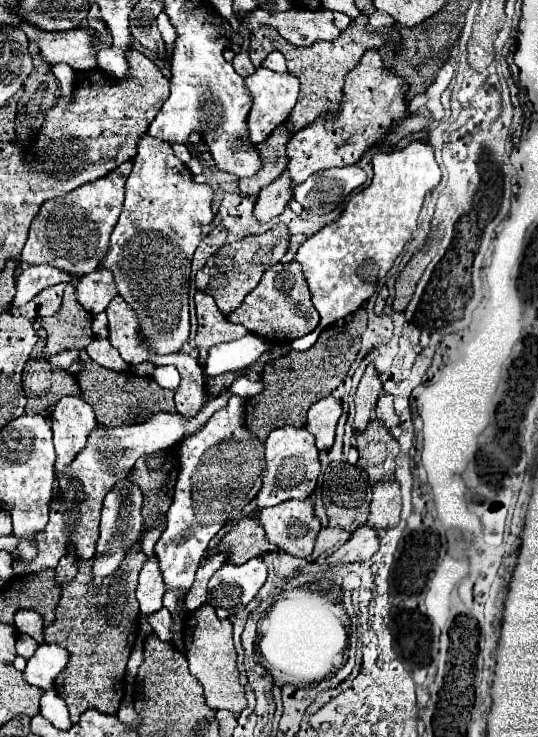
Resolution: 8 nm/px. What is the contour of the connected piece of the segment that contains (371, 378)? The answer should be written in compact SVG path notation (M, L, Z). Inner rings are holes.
M367 364L367 370L365 370L365 374L359 382L357 394L355 394L355 410L357 410L355 422L353 422L355 432L361 432L361 428L367 426L367 422L371 420L371 414L375 410L375 404L377 404L377 398L381 392L383 392L383 384L375 370L375 364Z

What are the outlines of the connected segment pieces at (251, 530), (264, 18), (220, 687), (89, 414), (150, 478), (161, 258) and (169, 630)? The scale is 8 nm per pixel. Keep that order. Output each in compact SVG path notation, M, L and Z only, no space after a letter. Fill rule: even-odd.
M245 514L233 528L227 532L211 552L225 552L227 560L233 564L243 564L255 556L265 556L273 552L275 544L269 544L259 516Z
M291 8L287 12L255 10L243 22L249 30L261 26L275 28L285 40L297 46L311 46L319 40L339 38L341 34L341 30L333 24L331 10L317 10L317 12L309 12L301 8Z
M205 604L203 608L185 616L185 620L183 620L183 640L185 640L185 654L187 654L187 660L189 660L189 672L195 674L197 680L201 680L207 704L213 710L225 708L229 712L239 714L247 706L247 698L245 698L245 688L239 682L237 652L235 652L235 646L233 646L233 626L231 626L231 622L227 618L219 620L215 610L209 604Z
M65 396L53 410L53 442L57 450L55 474L67 470L71 460L85 448L87 436L97 428L93 408L81 396Z
M173 448L167 452L151 454L147 458L139 458L133 470L129 472L131 474L129 482L139 486L143 492L143 508L141 508L143 532L147 532L147 528L155 528L155 524L159 524L159 520L167 516L167 510L173 502L173 488L179 474L179 460ZM155 456L165 458L159 470L149 468L147 464L147 458L155 458Z
M143 134L125 184L125 202L101 268L111 270L119 294L137 312L141 332L157 354L181 350L189 338L189 274L191 258L201 242L201 226L213 220L211 184L197 184L191 170L175 158L171 144Z
M161 608L159 612L155 612L153 616L149 616L149 622L153 626L153 632L163 640L163 642L171 642L173 640L173 620L167 608Z

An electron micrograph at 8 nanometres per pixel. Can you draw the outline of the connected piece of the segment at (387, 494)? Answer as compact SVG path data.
M397 480L377 482L373 486L373 500L369 508L367 524L375 530L395 528L401 516L401 490Z

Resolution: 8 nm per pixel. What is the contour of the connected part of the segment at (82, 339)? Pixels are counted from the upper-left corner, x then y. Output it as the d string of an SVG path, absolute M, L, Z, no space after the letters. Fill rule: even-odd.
M69 284L63 294L61 310L41 322L47 332L47 350L57 354L67 348L85 348L91 344L93 316L81 308L75 298L75 286Z

